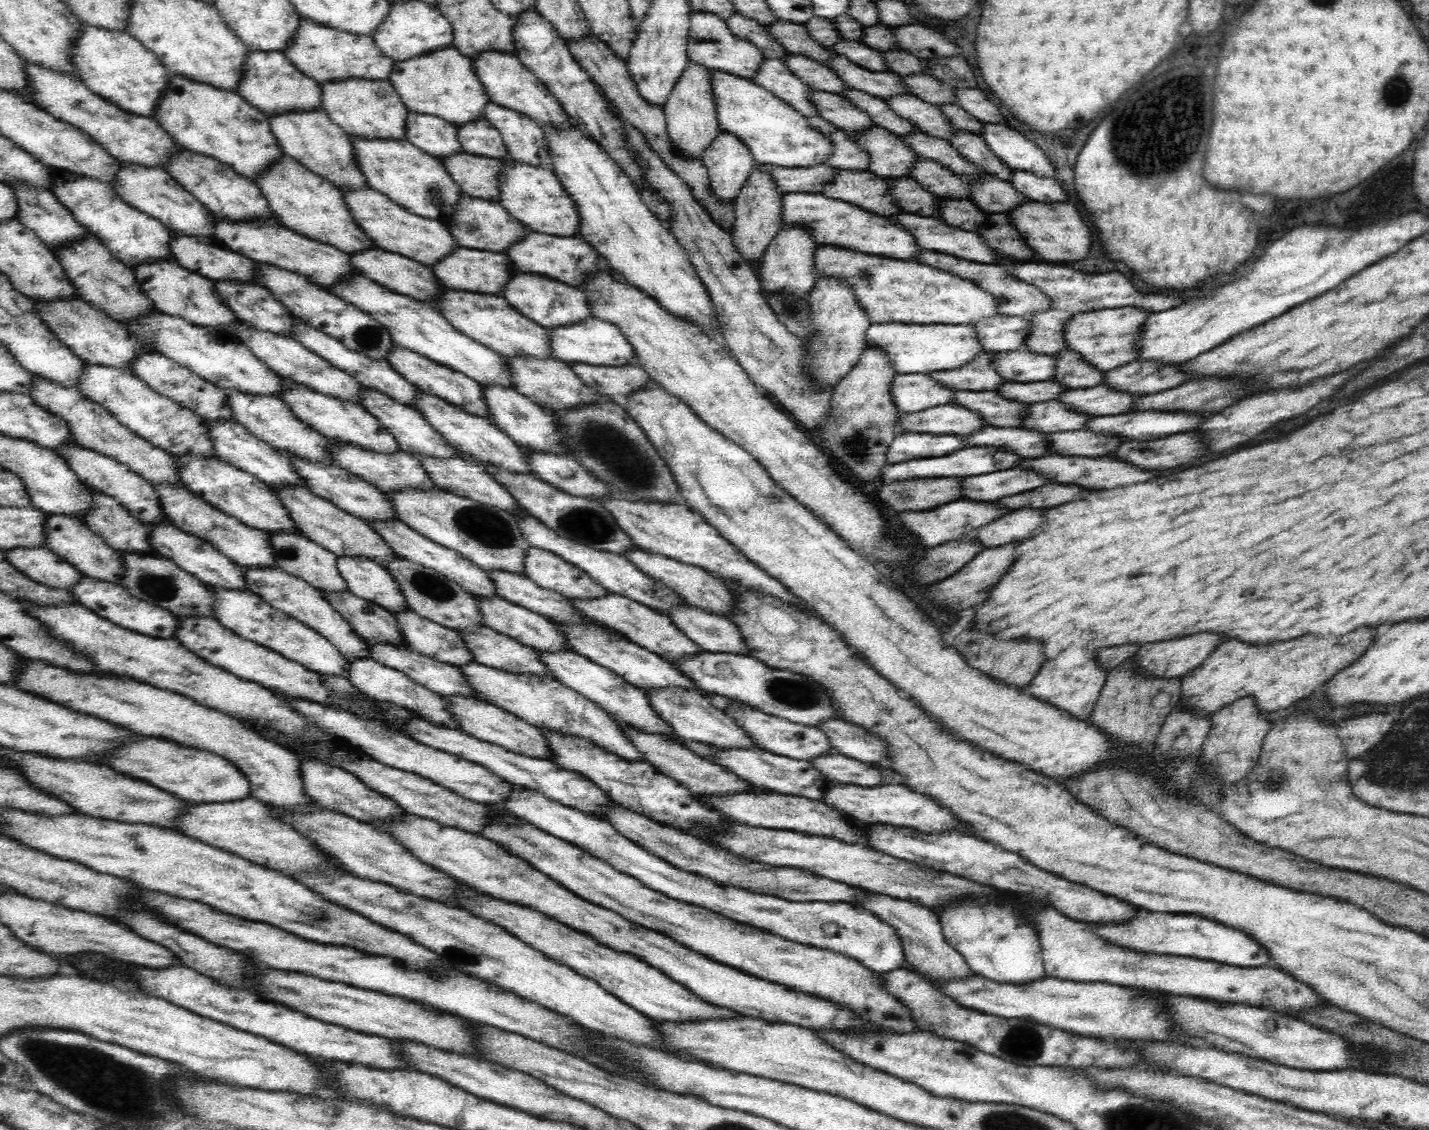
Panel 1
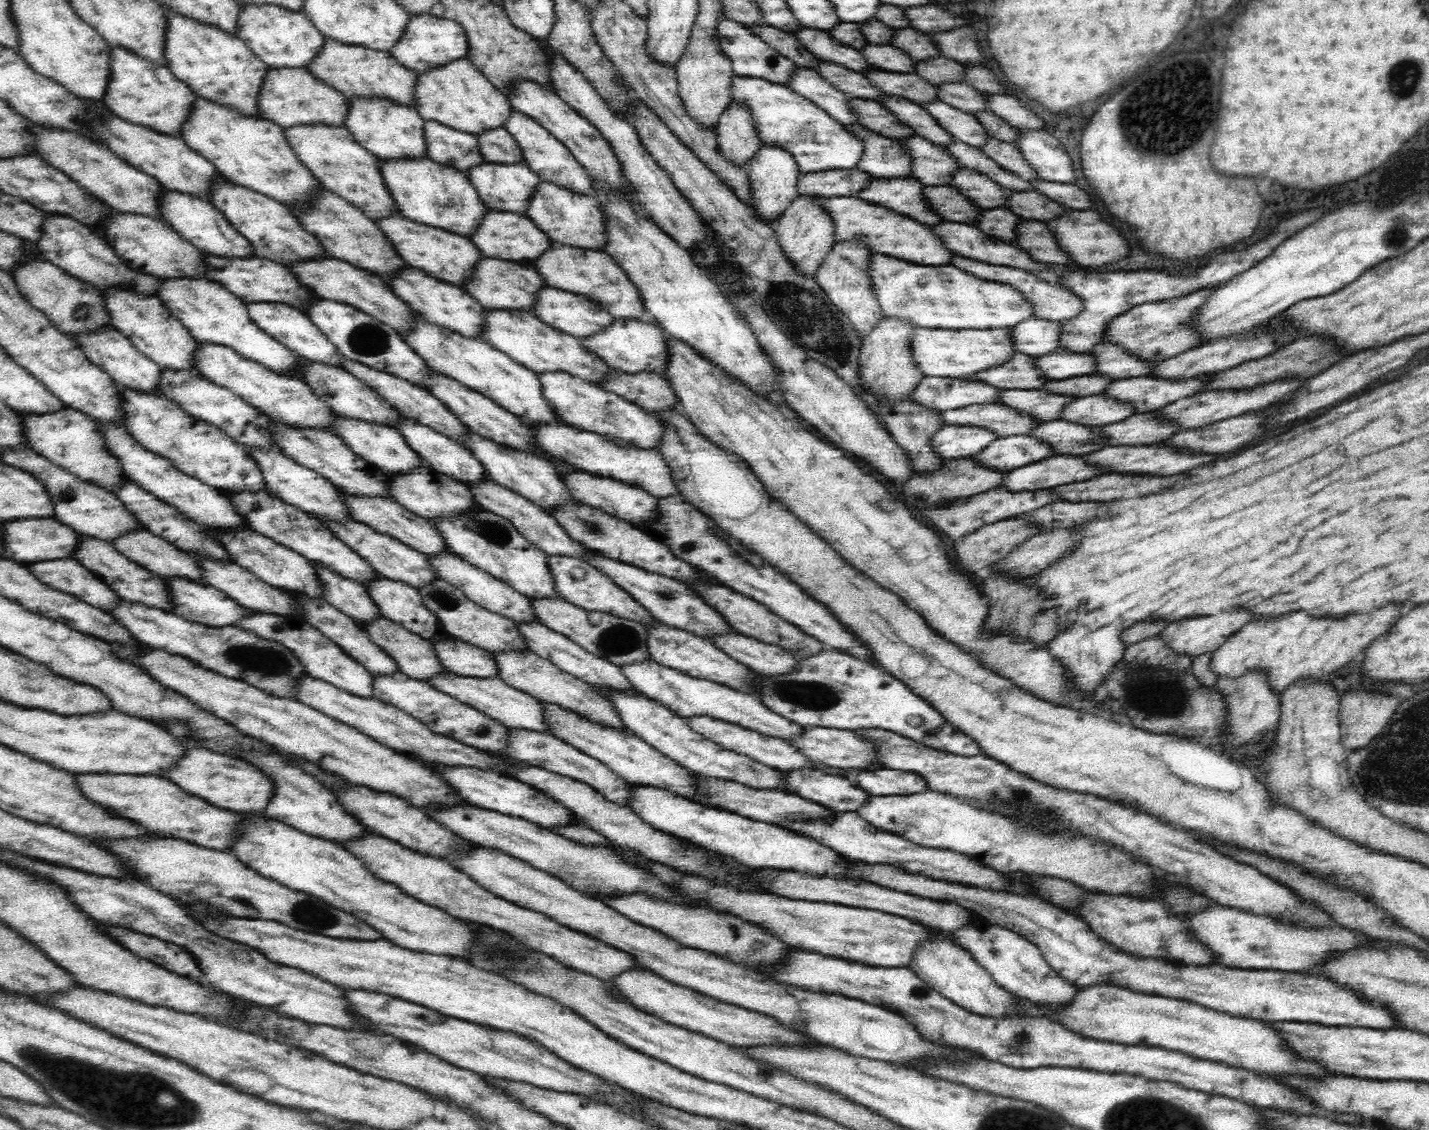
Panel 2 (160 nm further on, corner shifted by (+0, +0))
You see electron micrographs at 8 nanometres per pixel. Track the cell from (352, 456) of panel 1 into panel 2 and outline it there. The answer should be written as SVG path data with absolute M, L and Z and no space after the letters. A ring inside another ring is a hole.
M420 464L407 473L392 473L385 477L389 494L393 500L401 504L406 510L430 520L430 518L458 517L468 509L481 508L475 502L467 485L454 480L449 476L436 472L432 467Z

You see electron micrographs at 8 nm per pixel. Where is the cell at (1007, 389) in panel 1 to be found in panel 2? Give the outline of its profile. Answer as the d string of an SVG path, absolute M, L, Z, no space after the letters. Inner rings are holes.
M1092 374L1064 380L1051 380L1041 389L1052 394L1069 394L1070 396L1085 397L1103 394L1114 381L1099 374Z

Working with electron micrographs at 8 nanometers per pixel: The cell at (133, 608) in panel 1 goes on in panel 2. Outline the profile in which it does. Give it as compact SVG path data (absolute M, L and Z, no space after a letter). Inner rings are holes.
M120 600L119 604L108 612L143 646L188 657L194 665L209 669L220 676L246 681L246 684L253 685L274 697L292 700L296 678L308 676L298 657L282 647L282 644L262 639L236 626L206 627L192 623L174 612L167 613L162 609L125 600Z

